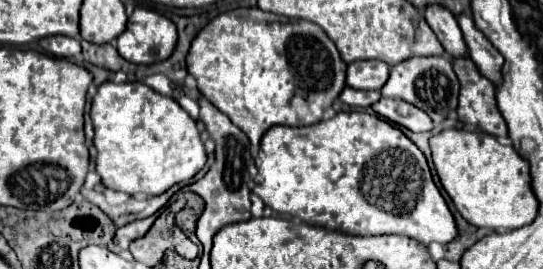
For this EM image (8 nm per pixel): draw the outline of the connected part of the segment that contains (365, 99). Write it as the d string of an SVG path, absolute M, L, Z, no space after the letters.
M346 87L340 95L340 101L350 107L370 107L380 99L380 91L358 91L352 87Z

